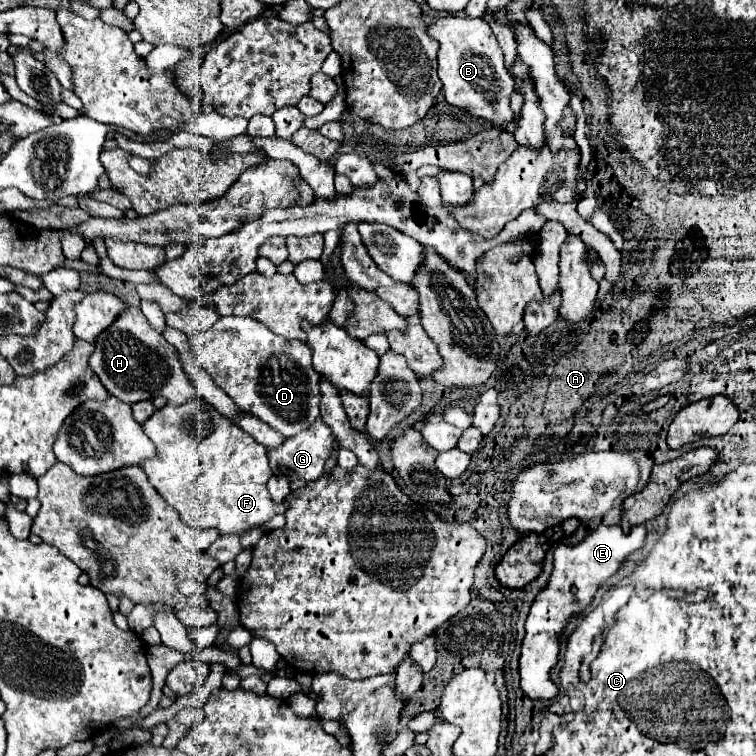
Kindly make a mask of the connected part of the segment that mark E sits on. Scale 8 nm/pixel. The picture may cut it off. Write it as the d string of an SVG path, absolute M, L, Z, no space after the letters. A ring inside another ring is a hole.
M599 526L595 532L591 532L581 544L577 546L557 546L555 550L555 568L549 580L549 586L545 590L539 592L535 604L531 606L529 618L527 618L527 634L523 640L523 648L521 648L521 658L519 658L519 674L521 674L521 688L523 692L531 698L531 700L553 700L559 696L559 688L555 686L555 682L551 680L551 668L557 664L559 660L559 636L565 630L567 622L573 616L579 616L591 602L595 592L625 564L625 560L639 548L643 548L645 544L645 536L647 530L643 526L633 526L629 532L623 532L621 526Z

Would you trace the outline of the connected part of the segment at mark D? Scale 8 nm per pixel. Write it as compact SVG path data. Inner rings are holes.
M225 316L207 332L189 338L195 362L211 376L239 410L257 416L291 438L307 430L319 416L319 374L311 366L311 350L297 340L283 340L251 318Z

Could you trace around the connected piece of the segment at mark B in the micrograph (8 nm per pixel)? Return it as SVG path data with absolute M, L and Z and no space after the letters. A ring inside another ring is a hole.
M445 16L437 18L427 32L441 44L439 78L443 82L445 100L469 116L481 118L499 130L505 130L509 124L513 124L515 112L509 106L513 80L507 74L503 50L499 48L489 24L483 18L471 20L467 16Z

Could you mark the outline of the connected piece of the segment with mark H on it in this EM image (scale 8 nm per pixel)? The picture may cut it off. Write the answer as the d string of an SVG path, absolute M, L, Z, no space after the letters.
M127 306L119 320L115 320L111 328L99 334L89 364L107 388L107 392L125 404L163 396L167 398L167 402L179 406L197 396L195 386L189 382L187 374L179 364L177 350L149 326L139 306Z

